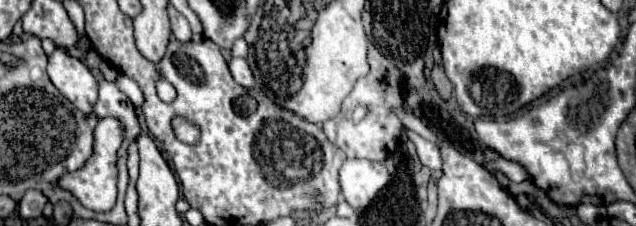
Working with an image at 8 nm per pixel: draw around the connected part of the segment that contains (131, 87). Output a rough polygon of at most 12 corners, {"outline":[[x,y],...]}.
{"outline":[[118,75],[118,89],[138,109],[144,103],[144,95],[130,77]]}

